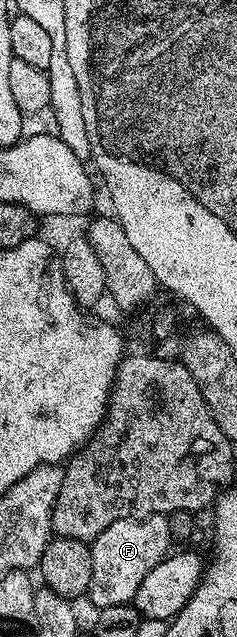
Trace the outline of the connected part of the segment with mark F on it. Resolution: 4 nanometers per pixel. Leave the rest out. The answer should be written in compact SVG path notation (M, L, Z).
M149 515L146 519L120 519L115 525L107 525L99 537L91 540L91 585L87 599L100 609L111 605L132 604L135 589L143 577L155 569L170 554L171 540L167 529L167 518L163 515Z

